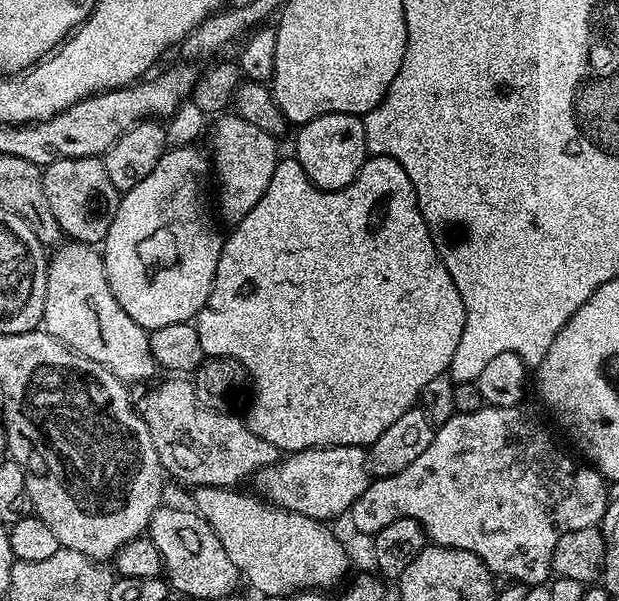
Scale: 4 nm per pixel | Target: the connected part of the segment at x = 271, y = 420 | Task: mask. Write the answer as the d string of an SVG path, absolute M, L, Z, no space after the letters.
M384 154L368 157L367 163L357 172L353 184L343 190L319 190L309 180L294 156L280 157L275 165L273 180L265 188L265 196L253 204L253 212L245 220L234 223L235 230L223 239L221 256L217 260L217 276L209 292L209 300L193 319L197 336L201 336L204 355L212 358L232 358L247 369L248 379L255 378L255 395L251 407L245 413L245 421L261 440L269 440L280 452L313 450L320 446L361 446L370 448L381 432L389 428L407 410L418 403L419 393L433 380L451 369L453 352L461 344L461 332L465 332L465 304L453 276L445 268L435 240L417 204L417 192L405 176L405 168Z

